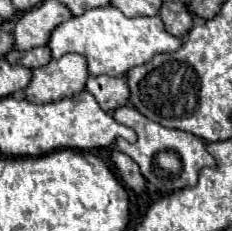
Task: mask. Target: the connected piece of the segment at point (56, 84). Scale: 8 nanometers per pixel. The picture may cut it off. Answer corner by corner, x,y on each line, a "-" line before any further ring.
64,55
62,59
52,59
48,65
34,69
32,81
24,93
32,103
54,103
84,91
88,77
84,55

